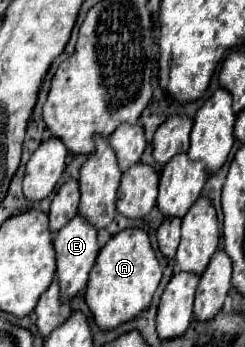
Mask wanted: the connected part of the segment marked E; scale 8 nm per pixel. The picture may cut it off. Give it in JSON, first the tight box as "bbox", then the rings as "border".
{"bbox":[55,216,99,302],"border":[[[75,216],[63,230],[57,232],[55,236],[55,258],[57,258],[57,282],[59,282],[59,292],[63,302],[71,302],[75,296],[79,296],[85,286],[87,286],[87,276],[95,264],[95,258],[99,254],[99,242],[97,242],[97,230],[85,222],[81,216]]]}

